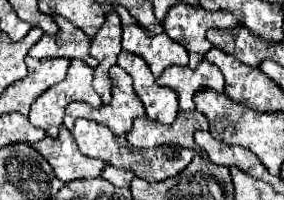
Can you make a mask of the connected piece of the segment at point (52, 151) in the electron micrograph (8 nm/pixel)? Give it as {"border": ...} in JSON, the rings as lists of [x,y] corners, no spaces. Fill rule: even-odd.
{"border":[[[62,125],[58,139],[44,137],[36,143],[36,149],[44,153],[44,157],[52,163],[56,177],[62,181],[74,181],[74,179],[86,179],[86,177],[98,177],[100,171],[106,167],[104,161],[84,157],[78,151],[78,145],[72,137],[72,133]]]}

